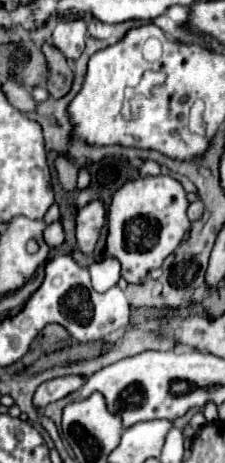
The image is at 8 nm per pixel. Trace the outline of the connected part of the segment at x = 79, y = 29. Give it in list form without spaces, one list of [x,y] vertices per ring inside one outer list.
[[[84,18],[80,20],[70,20],[70,22],[56,22],[52,42],[54,46],[68,58],[68,60],[78,60],[78,56],[84,52],[88,38],[88,24]]]

